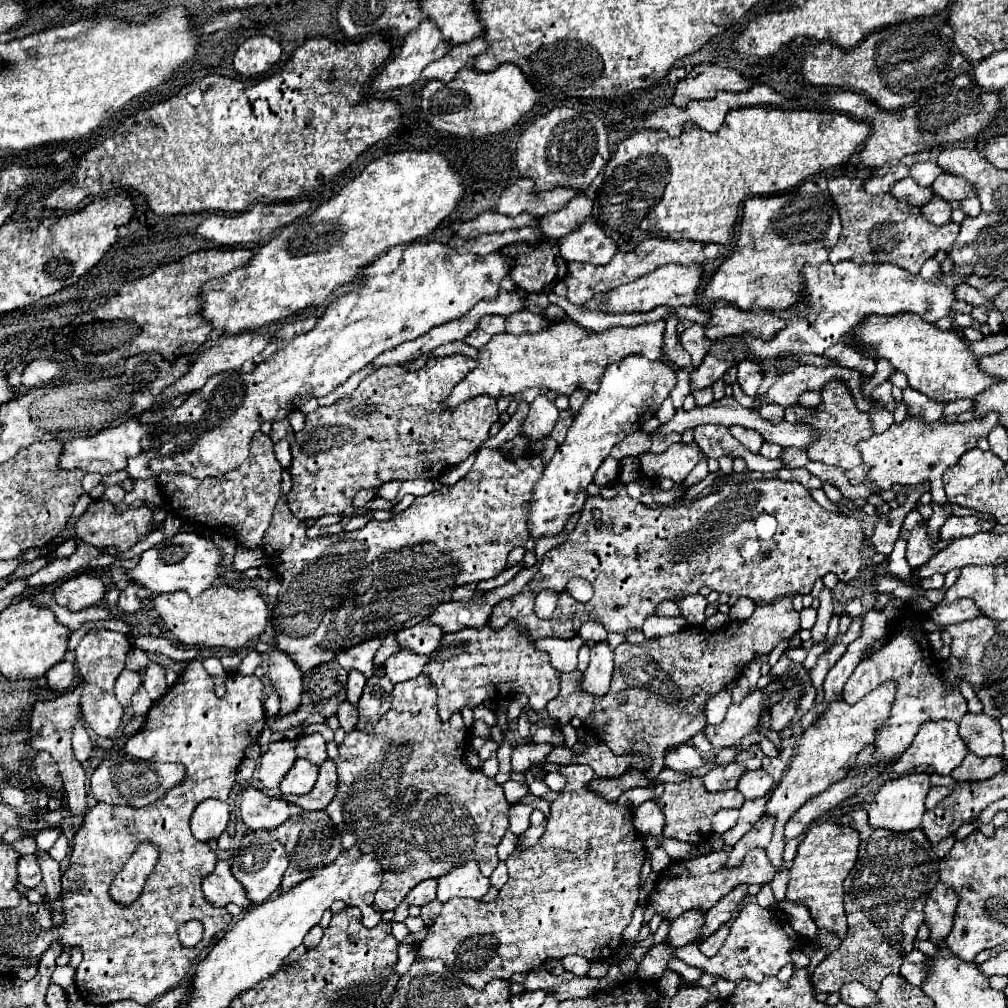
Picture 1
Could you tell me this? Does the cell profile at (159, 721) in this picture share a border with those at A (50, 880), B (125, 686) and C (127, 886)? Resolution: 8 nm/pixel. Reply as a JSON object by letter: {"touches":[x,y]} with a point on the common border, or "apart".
{"A":{"touches":[61,897]},"B":"apart","C":{"touches":[123,867]}}

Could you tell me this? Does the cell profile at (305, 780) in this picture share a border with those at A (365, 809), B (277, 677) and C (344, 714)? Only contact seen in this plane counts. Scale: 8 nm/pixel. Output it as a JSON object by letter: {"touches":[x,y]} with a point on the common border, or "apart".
{"A":"apart","B":"apart","C":"apart"}

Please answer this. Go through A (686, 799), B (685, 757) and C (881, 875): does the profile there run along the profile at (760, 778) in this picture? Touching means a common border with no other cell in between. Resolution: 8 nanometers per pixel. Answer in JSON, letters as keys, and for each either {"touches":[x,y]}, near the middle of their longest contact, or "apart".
{"A":{"touches":[740,794]},"B":"apart","C":"apart"}

